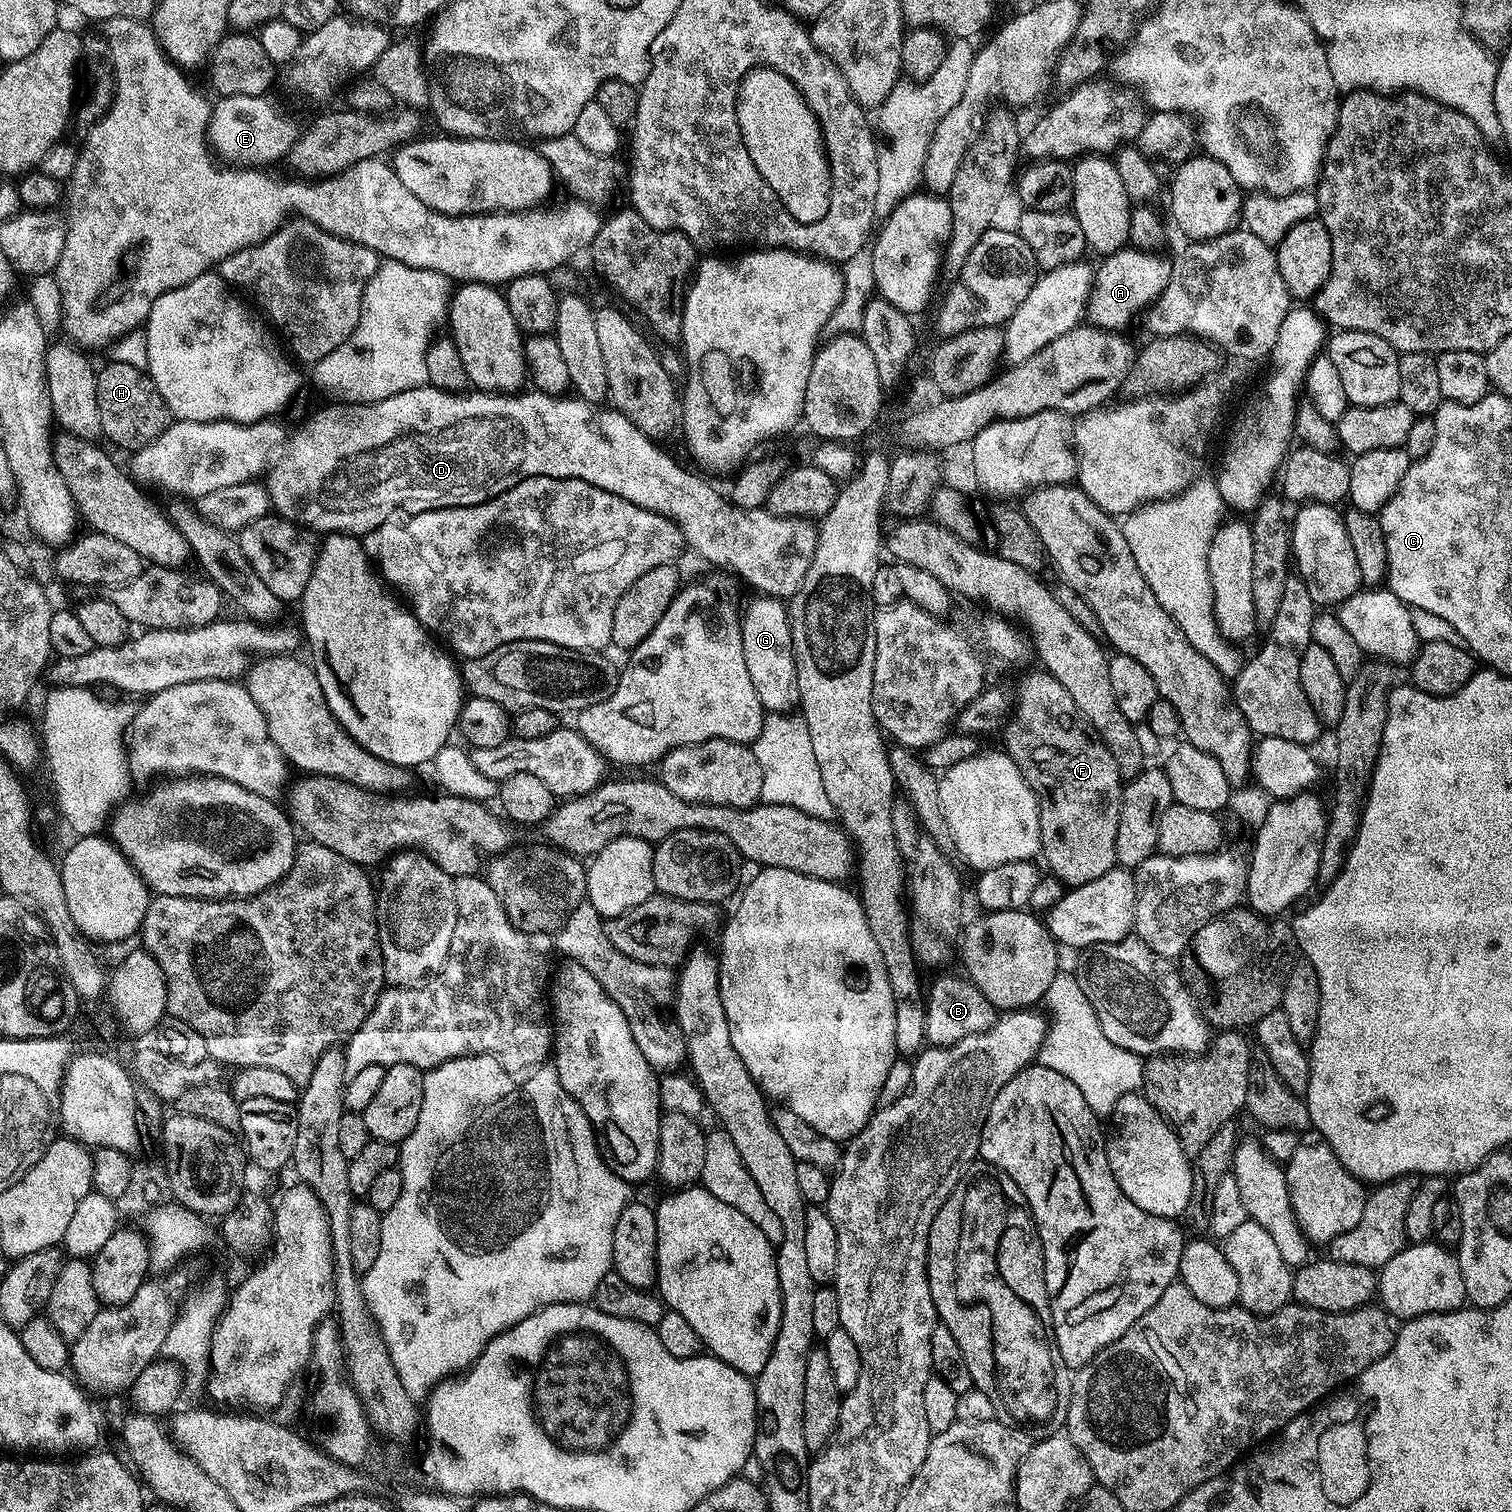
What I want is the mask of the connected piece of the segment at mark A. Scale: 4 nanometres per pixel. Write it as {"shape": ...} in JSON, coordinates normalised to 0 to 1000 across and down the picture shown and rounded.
{"shape":[[[744,163],[735,167],[734,169],[729,170],[724,178],[722,184],[722,190],[720,195],[720,201],[718,203],[718,212],[720,215],[729,217],[731,220],[740,220],[745,216],[751,208],[756,207],[761,201],[771,192],[771,187],[774,187],[774,179],[775,178],[775,172],[764,167],[756,167],[748,163]]]}

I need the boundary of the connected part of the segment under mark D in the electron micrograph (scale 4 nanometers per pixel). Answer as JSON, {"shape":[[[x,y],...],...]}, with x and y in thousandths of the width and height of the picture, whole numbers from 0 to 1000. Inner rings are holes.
{"shape":[[[285,255],[280,257],[272,257],[266,258],[258,263],[253,263],[247,267],[229,267],[223,267],[222,270],[214,270],[209,272],[196,286],[190,289],[189,293],[185,297],[184,301],[179,305],[177,310],[177,317],[176,323],[179,335],[182,341],[192,344],[194,347],[201,351],[206,351],[211,353],[232,353],[236,356],[240,355],[241,353],[247,351],[255,344],[260,343],[263,340],[274,340],[276,339],[284,339],[288,336],[300,336],[300,335],[311,335],[317,333],[319,331],[327,329],[332,327],[335,323],[339,323],[343,317],[347,317],[351,315],[363,315],[367,317],[384,317],[390,319],[401,325],[409,327],[409,329],[414,329],[414,332],[419,332],[419,335],[425,335],[425,337],[430,337],[436,341],[440,341],[444,344],[450,349],[452,354],[452,359],[456,363],[458,362],[466,370],[474,373],[476,376],[485,376],[493,386],[497,389],[501,389],[501,392],[514,396],[522,396],[528,390],[530,382],[533,381],[533,377],[538,369],[540,363],[540,347],[533,343],[525,341],[513,341],[508,338],[507,335],[492,336],[490,333],[485,333],[478,325],[476,325],[468,317],[462,315],[462,312],[457,312],[452,310],[442,299],[437,297],[435,292],[431,291],[417,276],[414,276],[411,272],[408,272],[404,269],[395,269],[384,265],[378,263],[375,261],[362,262],[354,258],[347,258],[343,261],[326,261],[317,258],[310,258],[306,261],[300,259],[293,259]]]}

